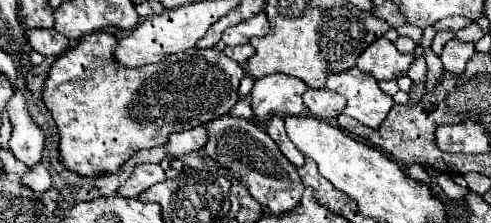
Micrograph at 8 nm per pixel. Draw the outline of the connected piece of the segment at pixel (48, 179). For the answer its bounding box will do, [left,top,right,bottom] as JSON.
[22,163,52,193]

